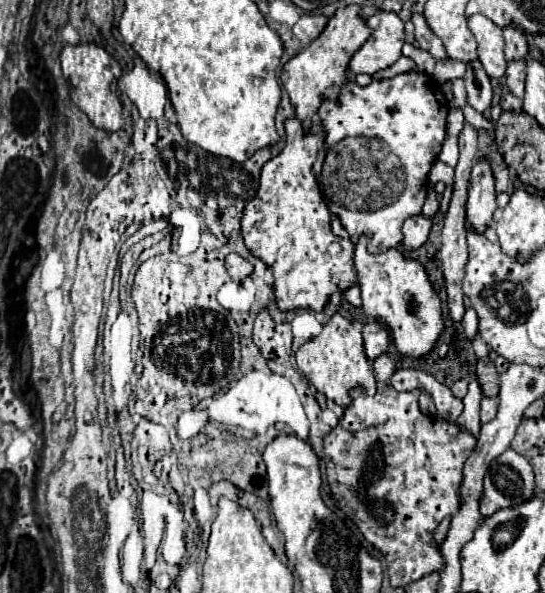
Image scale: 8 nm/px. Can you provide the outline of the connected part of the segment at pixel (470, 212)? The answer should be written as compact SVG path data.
M482 157L472 167L468 203L466 203L468 227L474 227L476 231L484 231L492 221L494 209L496 209L494 175L490 169L490 159Z

